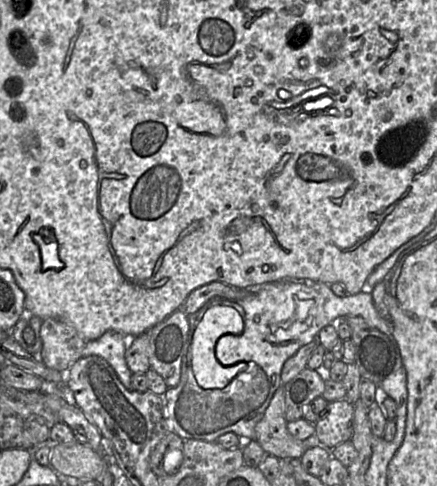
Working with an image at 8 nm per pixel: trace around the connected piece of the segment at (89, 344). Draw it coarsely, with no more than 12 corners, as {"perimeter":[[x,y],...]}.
{"perimeter":[[109,330],[86,342],[82,356],[99,356],[134,390],[125,352],[129,338]]}

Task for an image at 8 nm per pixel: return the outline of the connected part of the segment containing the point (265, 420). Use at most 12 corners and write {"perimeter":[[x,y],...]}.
{"perimeter":[[284,385],[275,392],[255,426],[266,455],[301,459],[316,442],[289,433]]}

